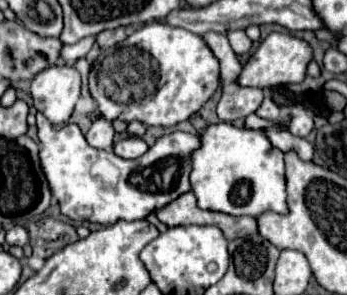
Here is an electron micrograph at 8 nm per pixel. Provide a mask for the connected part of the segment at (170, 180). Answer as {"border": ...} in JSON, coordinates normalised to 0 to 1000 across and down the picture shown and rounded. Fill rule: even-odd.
{"border":[[[107,383],[107,437],[118,471],[118,559],[147,627],[176,722],[216,749],[268,749],[326,763],[343,742],[389,749],[470,708],[516,661],[550,647],[550,525],[579,492],[579,458],[499,444],[447,478],[429,512],[395,539],[349,539],[326,512],[262,498],[216,417],[153,431],[118,383]],[[389,580],[412,586],[412,620],[383,627],[372,607]]]}

